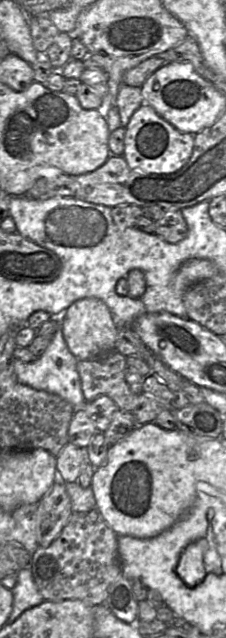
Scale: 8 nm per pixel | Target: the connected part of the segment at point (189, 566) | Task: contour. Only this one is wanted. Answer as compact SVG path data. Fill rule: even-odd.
M206 538L199 539L186 547L177 565L177 574L188 587L200 584L208 573L204 554L208 549Z

